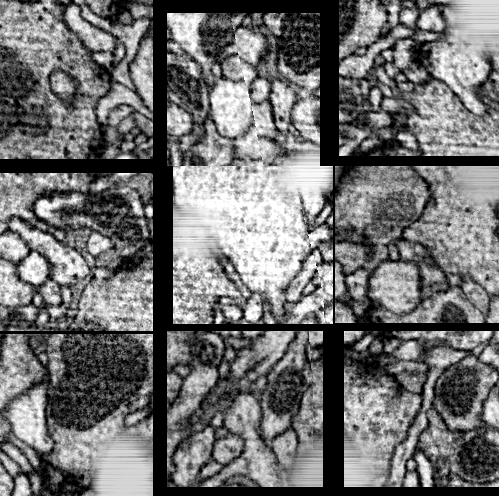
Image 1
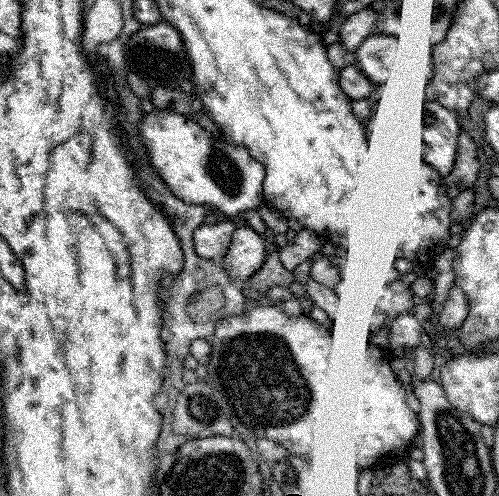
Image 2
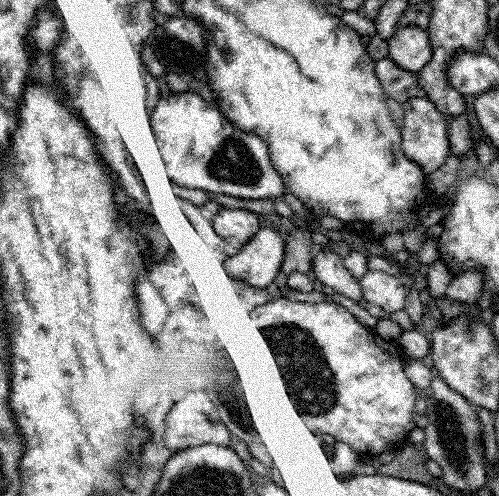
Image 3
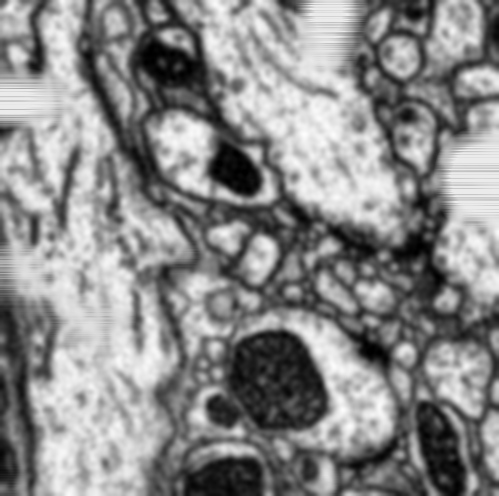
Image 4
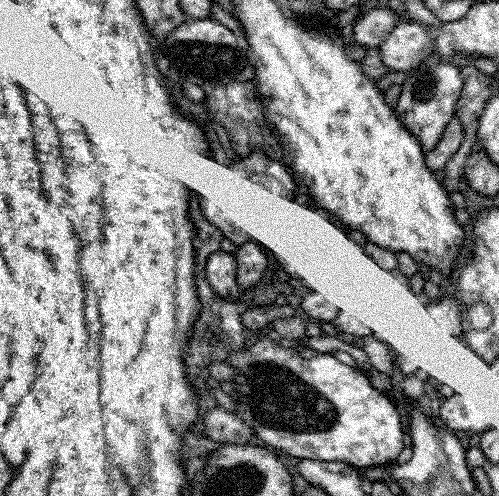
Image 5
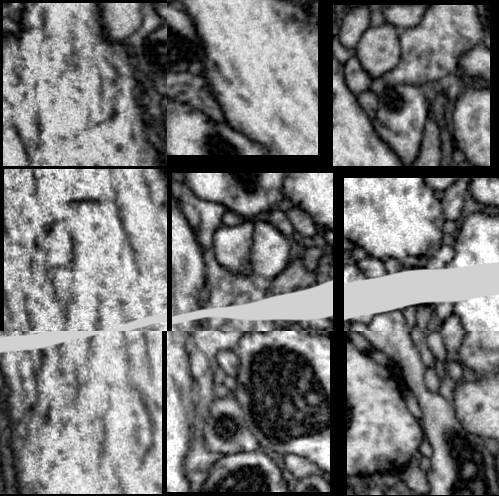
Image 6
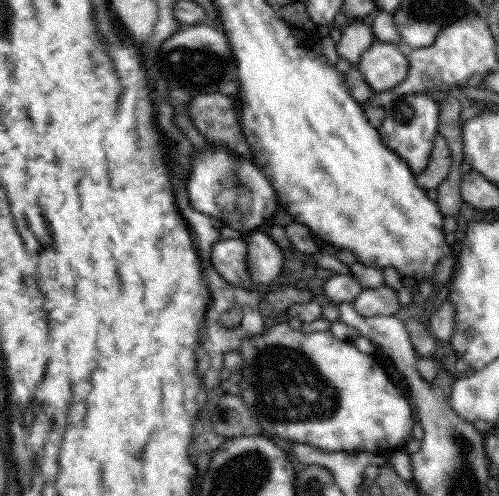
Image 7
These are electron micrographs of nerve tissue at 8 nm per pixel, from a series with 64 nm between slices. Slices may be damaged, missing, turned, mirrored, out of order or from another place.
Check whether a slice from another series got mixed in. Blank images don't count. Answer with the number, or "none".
1

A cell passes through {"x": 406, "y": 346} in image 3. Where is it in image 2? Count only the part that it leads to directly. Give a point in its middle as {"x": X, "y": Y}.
{"x": 423, "y": 360}

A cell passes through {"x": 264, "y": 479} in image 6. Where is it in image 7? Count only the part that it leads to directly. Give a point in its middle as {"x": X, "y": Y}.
{"x": 248, "y": 490}

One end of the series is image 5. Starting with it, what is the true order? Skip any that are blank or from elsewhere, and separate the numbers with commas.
5, 7, 6, 2, 4, 3

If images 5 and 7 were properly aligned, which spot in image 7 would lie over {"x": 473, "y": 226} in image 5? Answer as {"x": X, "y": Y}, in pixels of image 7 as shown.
{"x": 469, "y": 246}

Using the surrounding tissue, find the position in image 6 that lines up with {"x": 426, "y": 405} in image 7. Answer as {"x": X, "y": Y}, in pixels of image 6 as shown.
{"x": 435, "y": 421}

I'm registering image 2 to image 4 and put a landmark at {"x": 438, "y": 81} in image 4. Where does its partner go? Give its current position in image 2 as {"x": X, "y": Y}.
{"x": 452, "y": 83}

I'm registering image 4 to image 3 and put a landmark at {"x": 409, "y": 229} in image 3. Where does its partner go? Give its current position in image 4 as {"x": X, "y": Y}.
{"x": 397, "y": 235}

